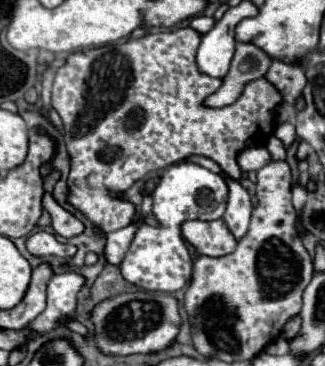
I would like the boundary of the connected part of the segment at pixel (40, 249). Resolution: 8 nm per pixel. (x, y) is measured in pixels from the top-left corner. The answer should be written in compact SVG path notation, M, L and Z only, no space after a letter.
M36 232L28 238L26 242L26 248L30 254L34 256L40 256L40 258L46 258L46 256L68 256L72 258L76 254L76 246L74 244L62 244L58 242L52 234L48 232Z

